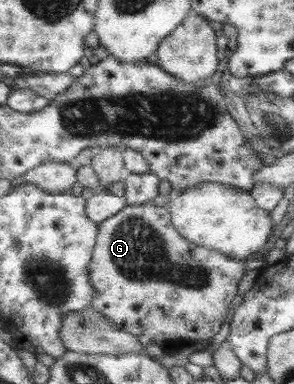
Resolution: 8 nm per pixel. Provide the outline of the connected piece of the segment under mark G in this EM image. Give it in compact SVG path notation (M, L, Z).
M127 204L121 212L105 221L100 224L90 265L91 282L95 287L92 306L95 309L105 313L117 329L139 337L145 348L148 344L156 344L168 354L201 340L212 340L215 334L219 334L229 306L237 298L239 282L247 272L246 260L231 258L220 250L189 241L174 226L167 204Z

